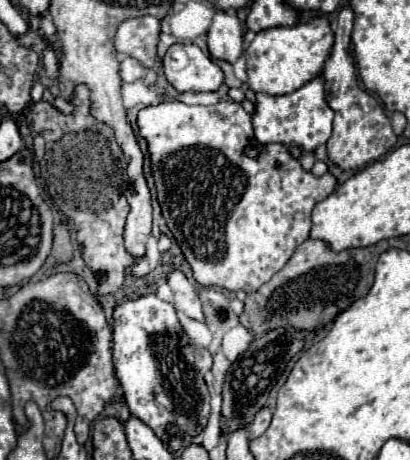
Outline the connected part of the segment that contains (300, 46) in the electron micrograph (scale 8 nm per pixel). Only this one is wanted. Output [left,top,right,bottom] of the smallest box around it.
[245,17,333,95]

